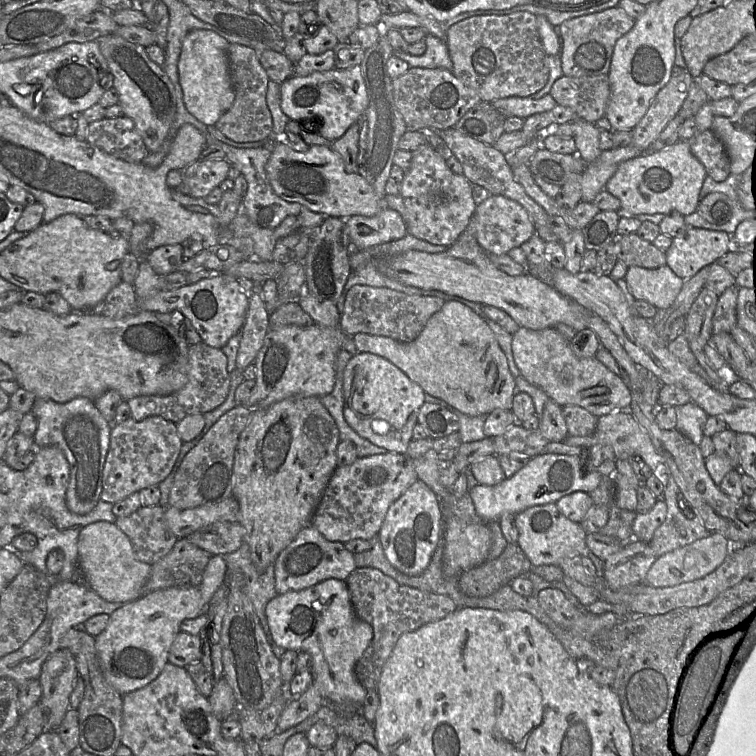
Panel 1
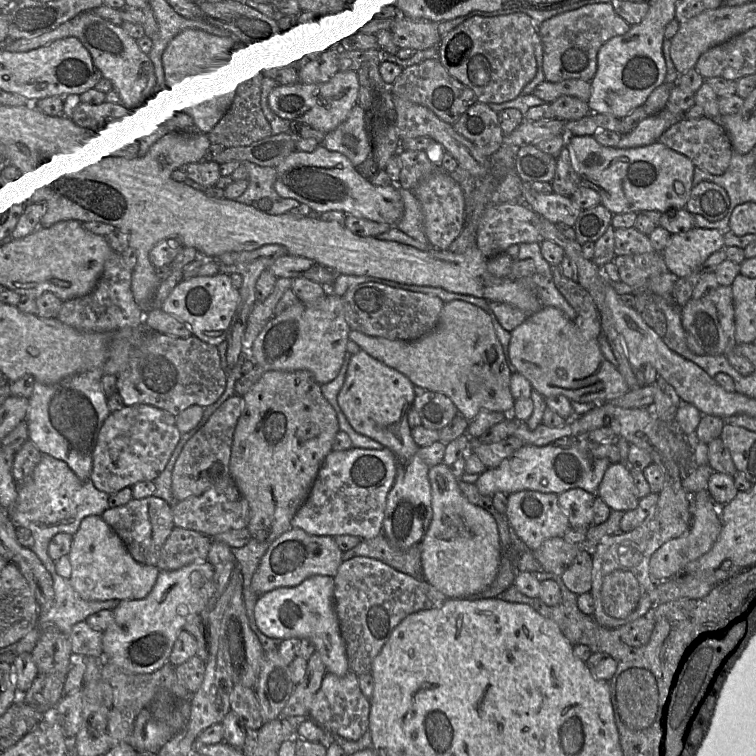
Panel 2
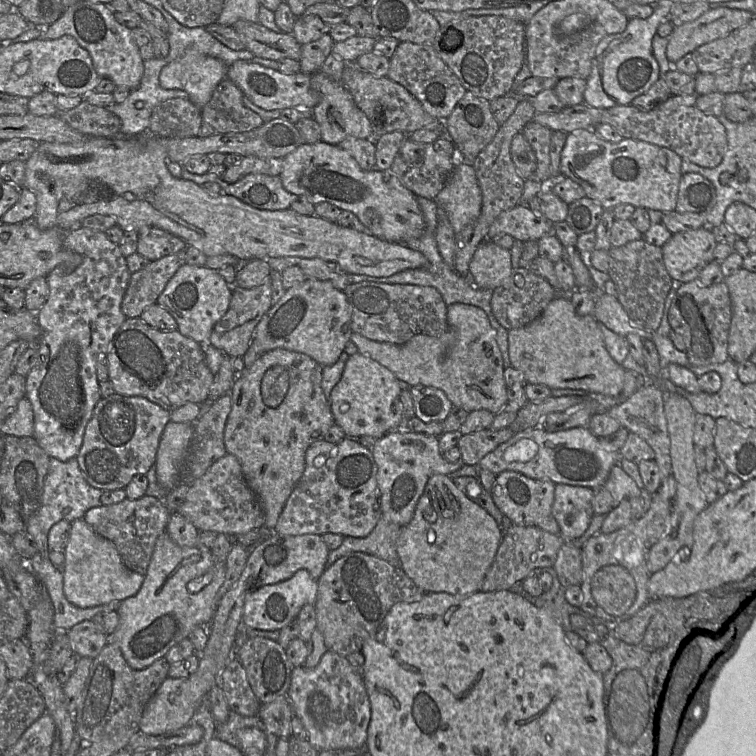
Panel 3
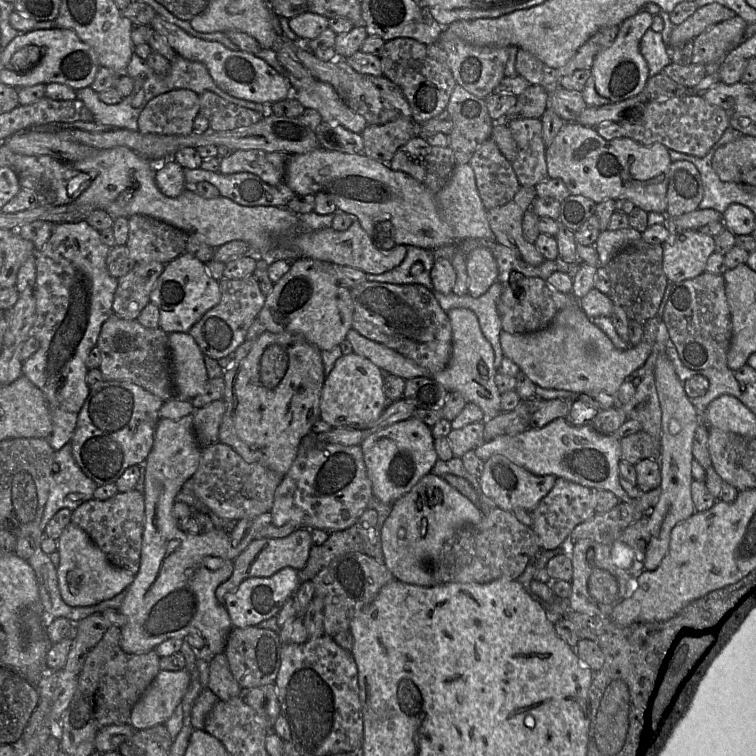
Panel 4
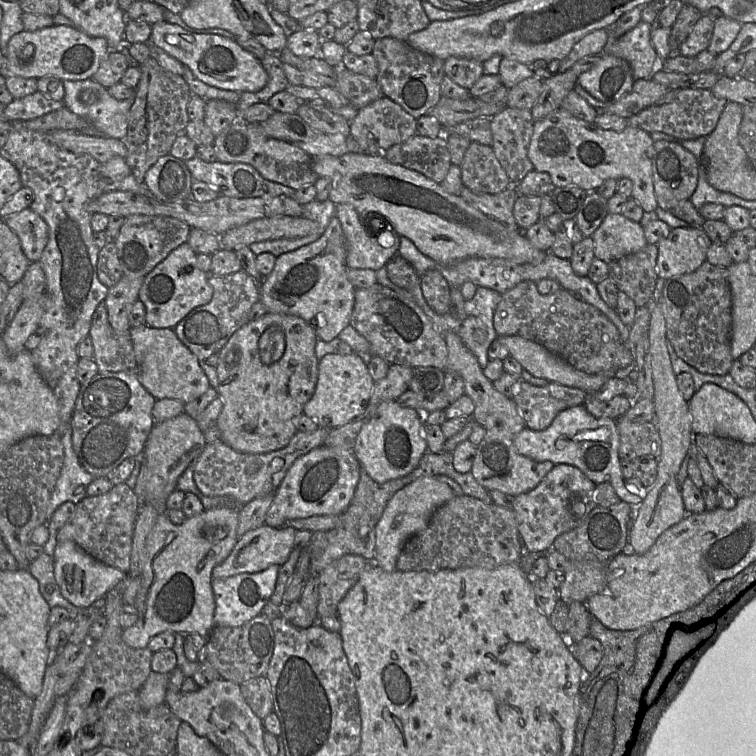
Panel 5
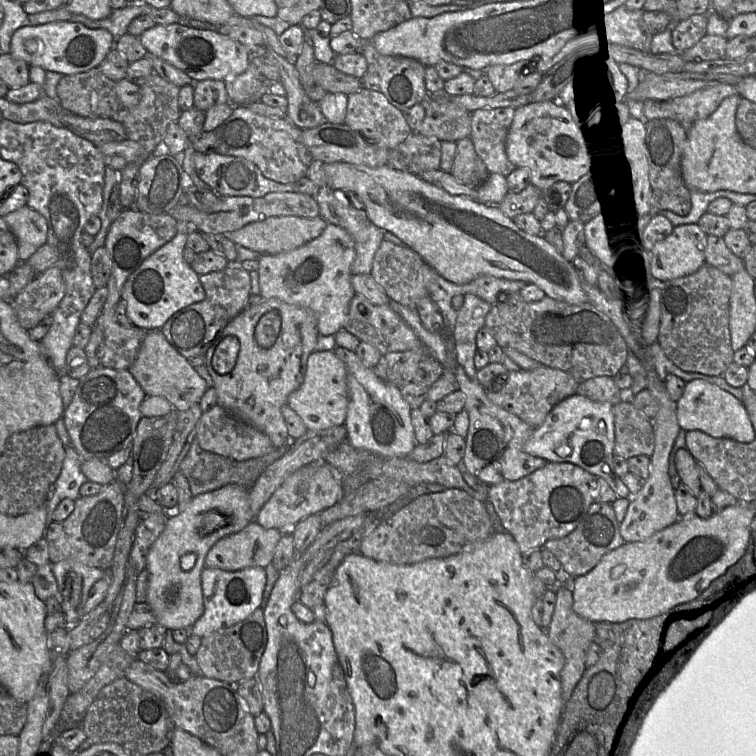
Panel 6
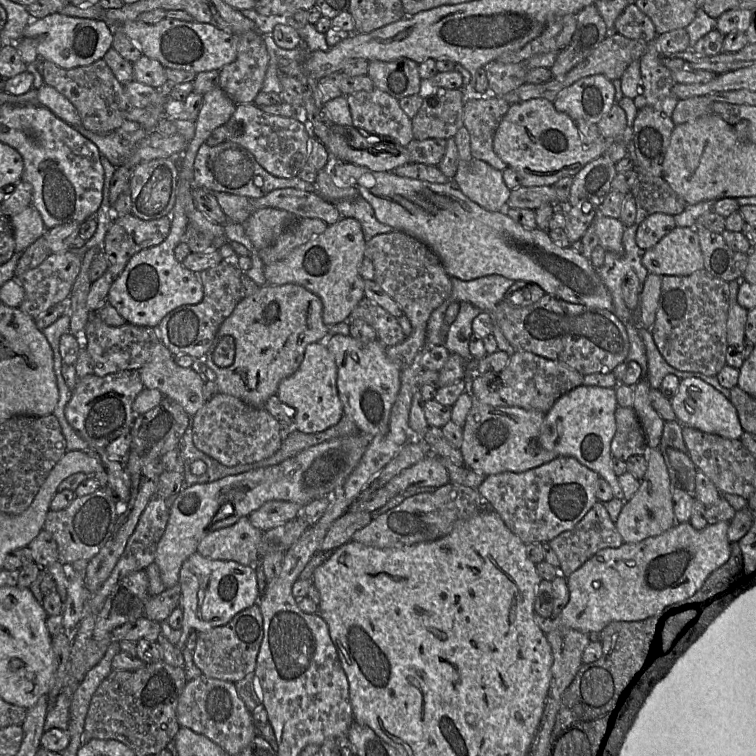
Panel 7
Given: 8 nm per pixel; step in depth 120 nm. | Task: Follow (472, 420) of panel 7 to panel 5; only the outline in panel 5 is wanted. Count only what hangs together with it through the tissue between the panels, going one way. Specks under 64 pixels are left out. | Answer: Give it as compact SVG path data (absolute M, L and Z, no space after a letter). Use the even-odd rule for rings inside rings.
M447 332L445 340L448 350L445 372L456 372L462 377L465 395L470 397L475 405L472 419L485 429L483 439L476 446L476 454L470 472L478 483L488 491L499 490L512 497L531 491L545 478L555 464L550 461L537 462L516 451L513 439L526 425L515 403L494 388L492 381L484 375L483 368L480 366L476 356L464 345L458 334Z

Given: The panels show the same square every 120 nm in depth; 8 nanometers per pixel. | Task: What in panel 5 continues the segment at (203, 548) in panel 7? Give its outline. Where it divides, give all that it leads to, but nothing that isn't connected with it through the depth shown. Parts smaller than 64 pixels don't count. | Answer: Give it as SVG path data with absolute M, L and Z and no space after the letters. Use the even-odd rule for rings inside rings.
M266 524L246 532L238 538L230 555L212 571L213 579L223 579L241 573L257 573L272 565L285 563L295 547L297 529L293 527L270 527Z

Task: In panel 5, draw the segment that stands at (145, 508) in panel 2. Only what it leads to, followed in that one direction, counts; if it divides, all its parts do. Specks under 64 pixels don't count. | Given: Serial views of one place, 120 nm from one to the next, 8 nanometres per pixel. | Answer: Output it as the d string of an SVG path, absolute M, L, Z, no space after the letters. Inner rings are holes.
M125 483L117 484L105 494L86 496L77 503L71 518L57 530L57 543L73 541L94 559L128 575L137 517L138 497L134 490Z

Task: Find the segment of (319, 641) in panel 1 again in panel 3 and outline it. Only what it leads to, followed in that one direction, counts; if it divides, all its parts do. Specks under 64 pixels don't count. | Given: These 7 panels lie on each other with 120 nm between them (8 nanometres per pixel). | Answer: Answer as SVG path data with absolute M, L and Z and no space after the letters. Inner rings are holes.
M304 569L296 571L295 574L287 580L262 586L249 594L245 599L242 627L279 631L297 618L300 609L304 605L315 604L317 590L317 580Z

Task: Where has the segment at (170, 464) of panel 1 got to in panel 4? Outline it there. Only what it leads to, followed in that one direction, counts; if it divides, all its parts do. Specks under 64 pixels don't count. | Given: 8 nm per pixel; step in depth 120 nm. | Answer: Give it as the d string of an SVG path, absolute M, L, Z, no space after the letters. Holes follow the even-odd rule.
M103 380L90 387L77 419L71 446L78 467L97 485L114 483L133 465L143 465L153 443L164 402L141 386Z

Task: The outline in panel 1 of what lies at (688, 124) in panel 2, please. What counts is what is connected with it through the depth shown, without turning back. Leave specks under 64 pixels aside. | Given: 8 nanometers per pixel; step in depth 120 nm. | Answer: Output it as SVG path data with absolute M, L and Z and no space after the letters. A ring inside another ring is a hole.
M712 129L696 133L695 136L690 140L681 141L689 142L692 154L703 164L708 177L715 181L723 181L729 176L731 171L730 158L727 149L722 141L715 135Z

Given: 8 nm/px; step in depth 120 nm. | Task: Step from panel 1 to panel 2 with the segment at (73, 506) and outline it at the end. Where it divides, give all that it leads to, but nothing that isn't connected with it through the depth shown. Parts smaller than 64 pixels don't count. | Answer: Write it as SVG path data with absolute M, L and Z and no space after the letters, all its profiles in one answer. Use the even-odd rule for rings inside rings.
M97 369L67 377L55 384L47 385L35 382L32 395L28 398L25 422L28 439L41 451L63 460L82 481L89 481L93 468L93 452L98 441L100 429L111 413L107 405L101 378L103 370Z

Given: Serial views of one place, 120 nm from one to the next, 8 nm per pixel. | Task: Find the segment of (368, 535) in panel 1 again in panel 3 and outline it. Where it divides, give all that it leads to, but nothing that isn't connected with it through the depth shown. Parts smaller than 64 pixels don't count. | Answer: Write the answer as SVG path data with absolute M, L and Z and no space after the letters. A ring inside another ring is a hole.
M345 437L338 443L325 439L312 443L305 453L303 475L288 497L274 533L283 535L336 533L344 537L365 537L376 526L382 516L377 484L378 467L369 448L361 445L356 438Z

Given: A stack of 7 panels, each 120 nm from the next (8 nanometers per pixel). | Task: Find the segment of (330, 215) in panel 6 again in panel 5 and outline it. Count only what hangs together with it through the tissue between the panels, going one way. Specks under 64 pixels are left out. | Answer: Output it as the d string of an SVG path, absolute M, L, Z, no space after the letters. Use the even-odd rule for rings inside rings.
M349 204L336 205L336 213L344 233L346 245L346 265L348 269L372 269L379 270L386 266L396 255L398 255L400 236L392 230L385 221L381 220L382 230L371 231L369 227L361 222L356 210Z

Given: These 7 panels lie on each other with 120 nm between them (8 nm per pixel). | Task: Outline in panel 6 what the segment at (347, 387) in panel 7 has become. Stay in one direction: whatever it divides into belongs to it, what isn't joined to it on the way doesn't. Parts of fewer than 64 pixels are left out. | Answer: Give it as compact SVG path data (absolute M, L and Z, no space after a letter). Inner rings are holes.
M340 346L333 351L346 367L349 403L344 425L350 444L383 457L407 457L419 443L411 423L412 409L400 388L380 379L374 369L363 365L355 351Z

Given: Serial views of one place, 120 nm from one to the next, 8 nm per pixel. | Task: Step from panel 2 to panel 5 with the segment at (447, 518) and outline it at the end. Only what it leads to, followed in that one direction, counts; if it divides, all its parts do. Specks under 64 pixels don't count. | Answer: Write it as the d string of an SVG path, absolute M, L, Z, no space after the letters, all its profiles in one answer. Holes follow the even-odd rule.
M433 476L420 477L397 491L388 501L376 524L375 558L373 561L385 571L395 571L397 558L405 542L423 530L437 508L457 496L447 484Z

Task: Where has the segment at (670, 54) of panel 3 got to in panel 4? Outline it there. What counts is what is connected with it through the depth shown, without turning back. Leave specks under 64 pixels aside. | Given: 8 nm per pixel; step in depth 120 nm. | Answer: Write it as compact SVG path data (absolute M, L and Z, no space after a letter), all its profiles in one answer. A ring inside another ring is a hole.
M717 3L699 7L684 22L674 27L670 36L669 48L674 48L685 41L693 40L711 26L735 16L736 13L733 10Z

